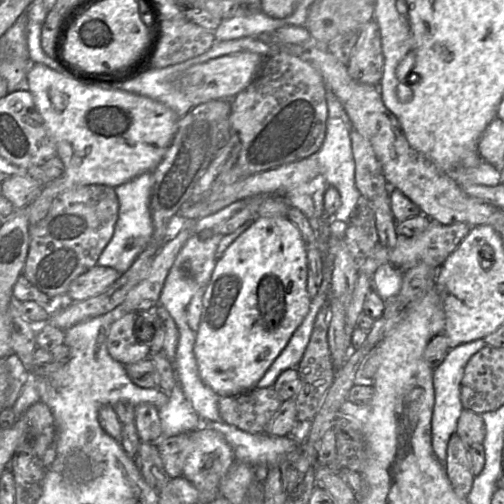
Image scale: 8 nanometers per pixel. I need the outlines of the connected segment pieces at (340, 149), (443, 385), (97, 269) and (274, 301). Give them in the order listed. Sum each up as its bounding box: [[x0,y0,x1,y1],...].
[[317,117,365,223],[431,339,488,467],[67,265,121,301],[194,217,311,397]]

